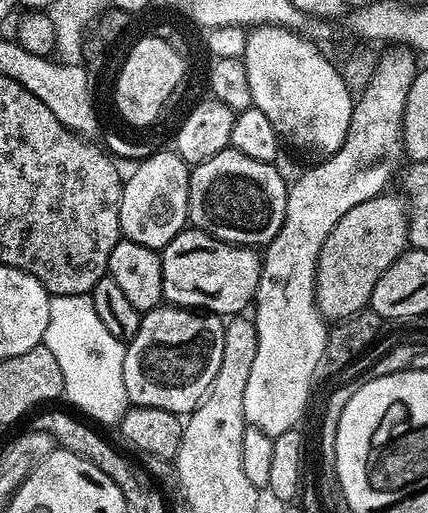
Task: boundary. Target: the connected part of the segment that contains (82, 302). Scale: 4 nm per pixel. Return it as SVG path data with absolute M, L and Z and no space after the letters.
M90 294L50 296L43 344L55 355L59 371L63 371L64 400L69 400L78 414L98 426L120 426L123 415L131 408L127 387L123 387L126 342L115 339L103 327Z

